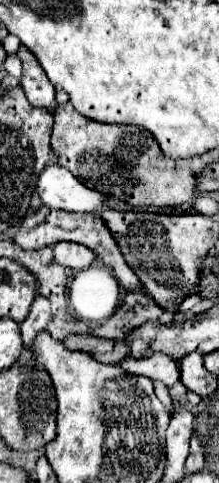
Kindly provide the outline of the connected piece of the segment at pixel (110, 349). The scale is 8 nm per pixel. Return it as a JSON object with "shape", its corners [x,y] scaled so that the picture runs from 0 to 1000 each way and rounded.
{"shape":[[[370,692],[370,696],[315,696],[288,704],[288,712],[315,725],[388,725],[406,733],[425,733],[425,741],[443,741],[470,754],[543,754],[571,741],[589,741],[580,733],[580,712],[571,708],[525,708],[525,704],[479,704],[479,700],[443,700],[425,692]]]}

